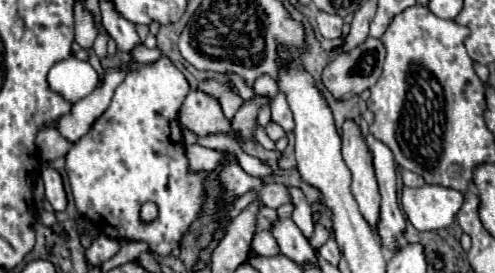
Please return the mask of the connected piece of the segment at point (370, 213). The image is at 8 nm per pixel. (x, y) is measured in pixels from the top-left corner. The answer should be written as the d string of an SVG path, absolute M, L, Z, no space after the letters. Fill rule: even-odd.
M350 118L344 120L340 138L342 138L342 158L352 172L352 184L350 184L352 196L356 198L366 222L374 228L374 224L378 222L380 196L372 168L372 152L360 132L360 126Z

